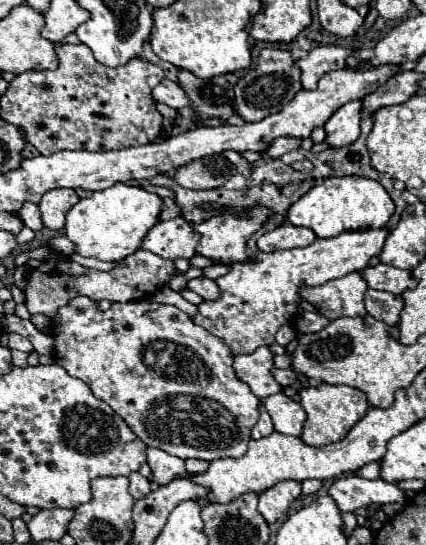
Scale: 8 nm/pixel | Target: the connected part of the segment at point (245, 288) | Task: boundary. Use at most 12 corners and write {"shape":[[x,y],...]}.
{"shape":[[385,227],[257,253],[191,319],[235,355],[275,345],[303,299],[365,269]]}

